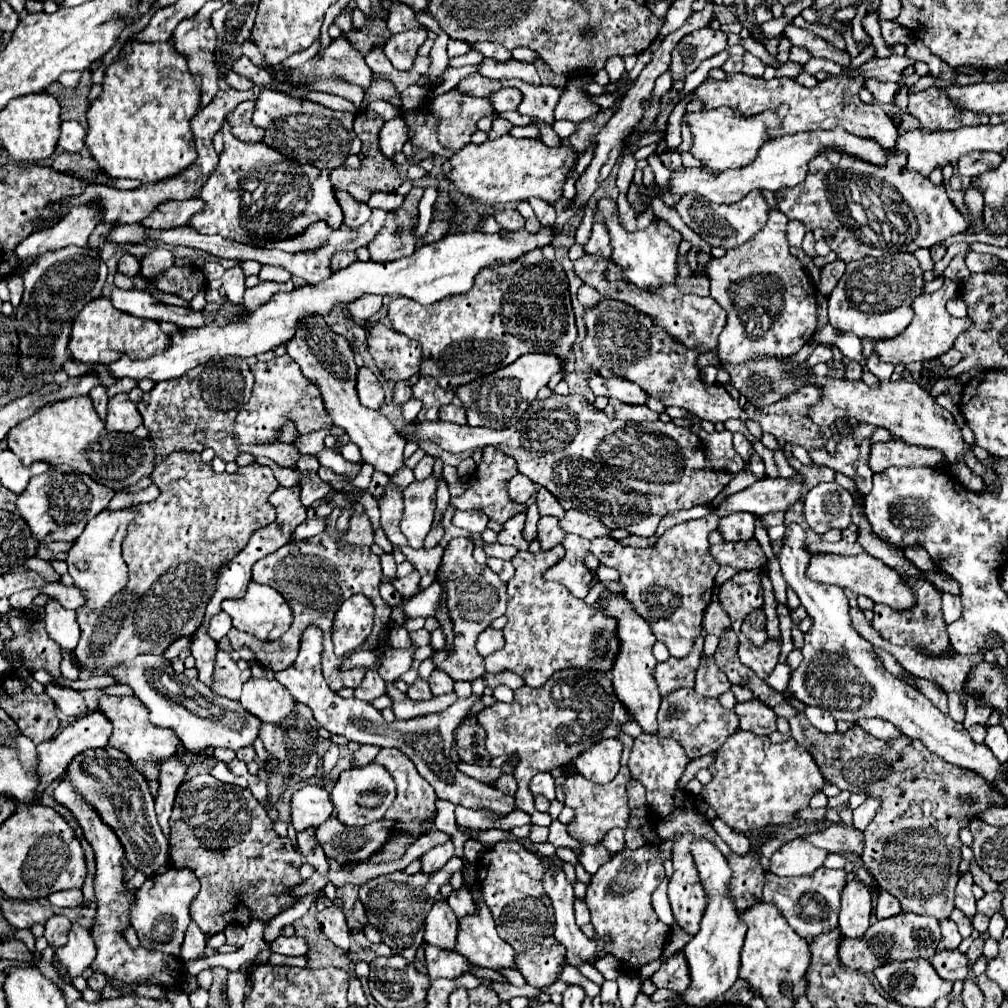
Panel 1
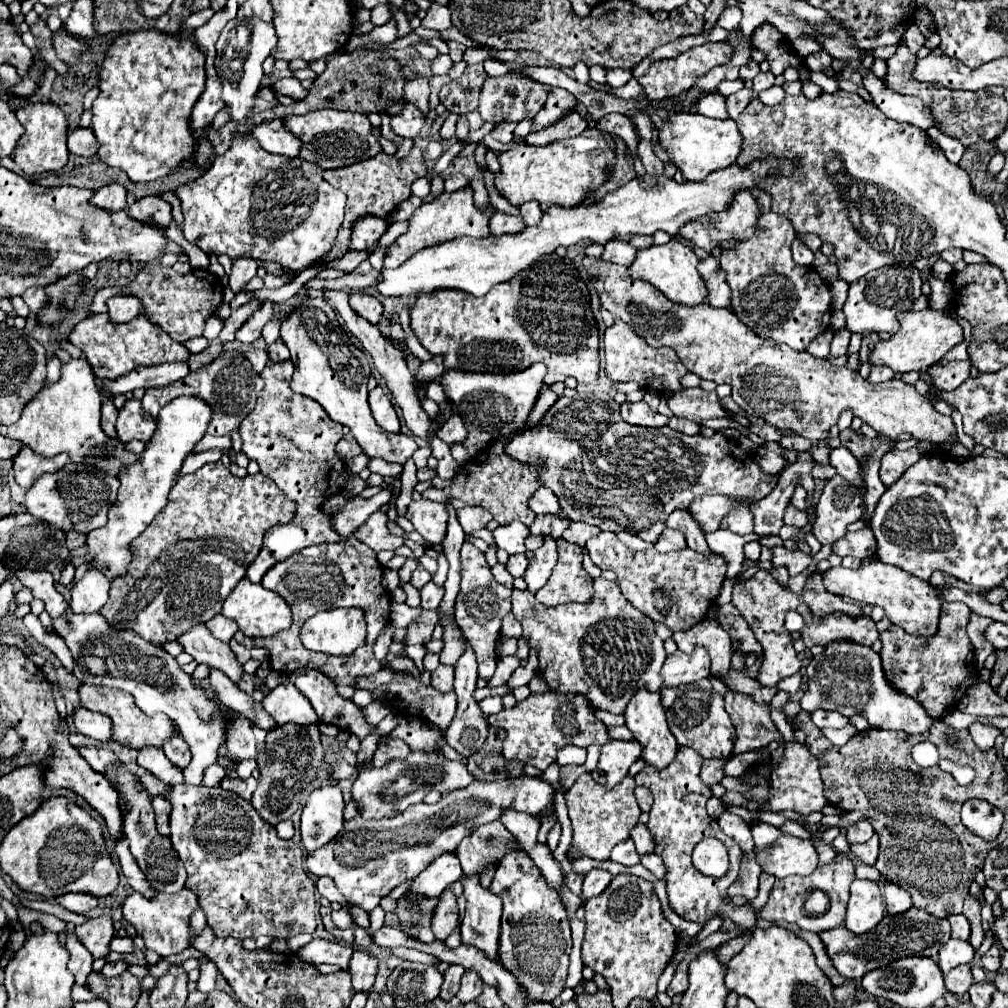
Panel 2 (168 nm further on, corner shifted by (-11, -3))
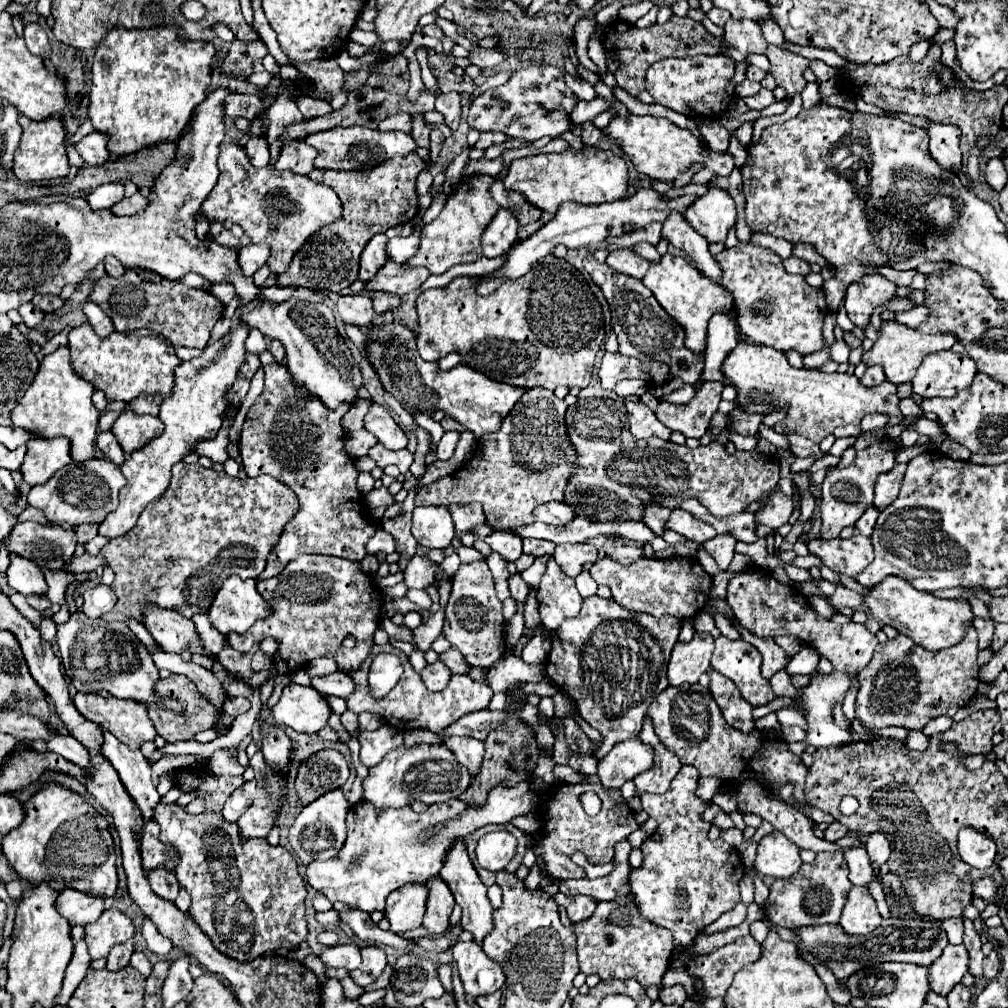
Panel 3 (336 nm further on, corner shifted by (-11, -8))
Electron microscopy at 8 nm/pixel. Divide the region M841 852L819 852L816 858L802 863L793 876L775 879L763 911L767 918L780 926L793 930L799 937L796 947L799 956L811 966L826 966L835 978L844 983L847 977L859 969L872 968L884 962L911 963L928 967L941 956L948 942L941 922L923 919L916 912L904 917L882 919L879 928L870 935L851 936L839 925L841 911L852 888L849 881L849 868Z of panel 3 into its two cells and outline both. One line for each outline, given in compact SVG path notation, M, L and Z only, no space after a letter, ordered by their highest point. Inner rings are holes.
M819 852L812 861L802 863L793 876L786 879L775 879L763 907L767 918L773 924L791 930L839 923L843 905L847 900L847 893L852 888L848 877L850 870L843 857L841 852Z
M914 911L904 917L882 919L879 928L870 935L851 936L843 931L839 923L795 928L793 932L799 937L796 947L801 959L814 967L820 964L826 966L840 983L844 983L847 977L859 969L872 968L884 962L931 966L950 943L941 922L923 919Z

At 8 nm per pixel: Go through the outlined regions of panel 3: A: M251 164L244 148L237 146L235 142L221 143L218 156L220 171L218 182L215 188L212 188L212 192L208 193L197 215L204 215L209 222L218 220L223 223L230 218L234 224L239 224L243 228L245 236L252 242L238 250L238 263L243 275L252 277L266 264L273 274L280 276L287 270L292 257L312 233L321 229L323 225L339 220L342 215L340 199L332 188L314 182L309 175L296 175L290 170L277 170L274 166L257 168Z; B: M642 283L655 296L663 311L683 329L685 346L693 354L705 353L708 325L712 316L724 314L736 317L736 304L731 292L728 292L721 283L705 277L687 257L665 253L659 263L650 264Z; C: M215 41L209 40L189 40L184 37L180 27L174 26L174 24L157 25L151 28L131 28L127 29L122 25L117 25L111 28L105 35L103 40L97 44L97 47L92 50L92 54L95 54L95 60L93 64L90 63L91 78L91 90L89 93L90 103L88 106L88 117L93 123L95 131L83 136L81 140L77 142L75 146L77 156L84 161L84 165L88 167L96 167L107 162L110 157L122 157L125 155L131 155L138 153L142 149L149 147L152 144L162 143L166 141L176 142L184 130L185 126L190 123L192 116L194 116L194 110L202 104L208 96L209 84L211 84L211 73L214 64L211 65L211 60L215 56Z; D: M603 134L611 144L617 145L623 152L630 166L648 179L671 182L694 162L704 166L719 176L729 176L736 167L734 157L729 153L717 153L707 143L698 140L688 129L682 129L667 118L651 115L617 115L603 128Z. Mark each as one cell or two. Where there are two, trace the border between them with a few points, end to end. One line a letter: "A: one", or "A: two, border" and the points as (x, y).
A: two, border (252, 243), (265, 243), (267, 245), (270, 253), (266, 263)
B: one
C: two, border (95, 131), (101, 131), (106, 136), (106, 147), (111, 155)
D: one

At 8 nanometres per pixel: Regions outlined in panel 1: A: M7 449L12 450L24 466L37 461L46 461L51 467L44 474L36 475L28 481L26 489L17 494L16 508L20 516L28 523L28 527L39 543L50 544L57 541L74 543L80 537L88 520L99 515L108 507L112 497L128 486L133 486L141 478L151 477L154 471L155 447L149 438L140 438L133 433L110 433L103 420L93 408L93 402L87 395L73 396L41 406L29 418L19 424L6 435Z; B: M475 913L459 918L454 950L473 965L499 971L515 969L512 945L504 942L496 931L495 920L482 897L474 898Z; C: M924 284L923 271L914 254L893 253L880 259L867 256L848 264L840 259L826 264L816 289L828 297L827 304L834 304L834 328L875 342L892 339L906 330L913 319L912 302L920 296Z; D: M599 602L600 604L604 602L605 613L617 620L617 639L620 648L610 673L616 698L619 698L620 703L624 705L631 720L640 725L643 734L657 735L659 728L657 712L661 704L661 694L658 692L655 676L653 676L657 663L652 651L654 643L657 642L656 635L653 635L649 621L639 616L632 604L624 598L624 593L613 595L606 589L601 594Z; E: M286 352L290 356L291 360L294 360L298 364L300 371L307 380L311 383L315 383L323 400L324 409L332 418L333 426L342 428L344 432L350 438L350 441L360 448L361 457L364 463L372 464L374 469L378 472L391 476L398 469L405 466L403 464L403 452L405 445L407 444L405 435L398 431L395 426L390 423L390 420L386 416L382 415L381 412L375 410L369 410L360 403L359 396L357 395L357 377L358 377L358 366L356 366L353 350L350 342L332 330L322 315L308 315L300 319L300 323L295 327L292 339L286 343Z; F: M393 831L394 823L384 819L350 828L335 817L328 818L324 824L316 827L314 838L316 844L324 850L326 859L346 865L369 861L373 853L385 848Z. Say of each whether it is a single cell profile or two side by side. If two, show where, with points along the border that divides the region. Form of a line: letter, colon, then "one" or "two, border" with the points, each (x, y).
A: two, border (51, 466), (67, 463), (96, 481), (111, 487), (116, 493)
B: one
C: two, border (847, 264), (843, 274), (828, 296)
D: one
E: one
F: one

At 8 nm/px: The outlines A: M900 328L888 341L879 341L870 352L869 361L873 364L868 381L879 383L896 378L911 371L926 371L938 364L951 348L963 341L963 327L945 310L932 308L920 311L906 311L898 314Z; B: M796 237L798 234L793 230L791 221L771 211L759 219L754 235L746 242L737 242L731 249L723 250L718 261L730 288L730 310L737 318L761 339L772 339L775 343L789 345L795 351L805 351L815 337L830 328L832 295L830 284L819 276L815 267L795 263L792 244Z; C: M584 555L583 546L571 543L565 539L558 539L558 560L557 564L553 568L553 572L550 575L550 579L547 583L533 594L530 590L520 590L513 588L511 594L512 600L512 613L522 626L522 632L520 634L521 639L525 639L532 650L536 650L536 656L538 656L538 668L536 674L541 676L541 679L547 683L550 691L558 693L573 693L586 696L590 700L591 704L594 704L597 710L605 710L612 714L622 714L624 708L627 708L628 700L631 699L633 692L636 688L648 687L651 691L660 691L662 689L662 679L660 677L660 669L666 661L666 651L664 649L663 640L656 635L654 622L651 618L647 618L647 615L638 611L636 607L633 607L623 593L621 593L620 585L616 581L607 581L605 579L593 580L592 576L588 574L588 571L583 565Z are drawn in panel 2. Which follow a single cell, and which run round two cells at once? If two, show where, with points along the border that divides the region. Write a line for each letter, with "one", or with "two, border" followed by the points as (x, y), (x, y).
A: two, border (873, 365), (888, 366), (897, 375)
B: one
C: two, border (594, 580), (592, 597), (586, 602), (567, 600), (548, 605), (540, 602), (534, 594)

